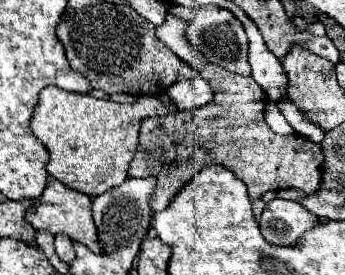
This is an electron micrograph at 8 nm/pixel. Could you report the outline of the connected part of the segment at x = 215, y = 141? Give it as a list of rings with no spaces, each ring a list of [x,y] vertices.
[[[166,16],[166,22],[156,28],[156,38],[194,70],[198,70],[204,80],[208,80],[214,90],[214,102],[196,112],[184,112],[184,116],[178,116],[176,120],[142,120],[140,146],[130,162],[128,176],[158,176],[156,190],[150,198],[154,212],[164,210],[176,192],[210,164],[220,164],[242,180],[248,188],[250,200],[260,198],[268,190],[300,188],[306,194],[314,194],[320,188],[320,168],[324,160],[322,148],[304,136],[278,136],[270,130],[270,126],[264,122],[264,104],[268,102],[268,96],[252,76],[244,78],[234,72],[226,72],[226,68],[210,64],[186,42],[186,22],[176,16]]]

